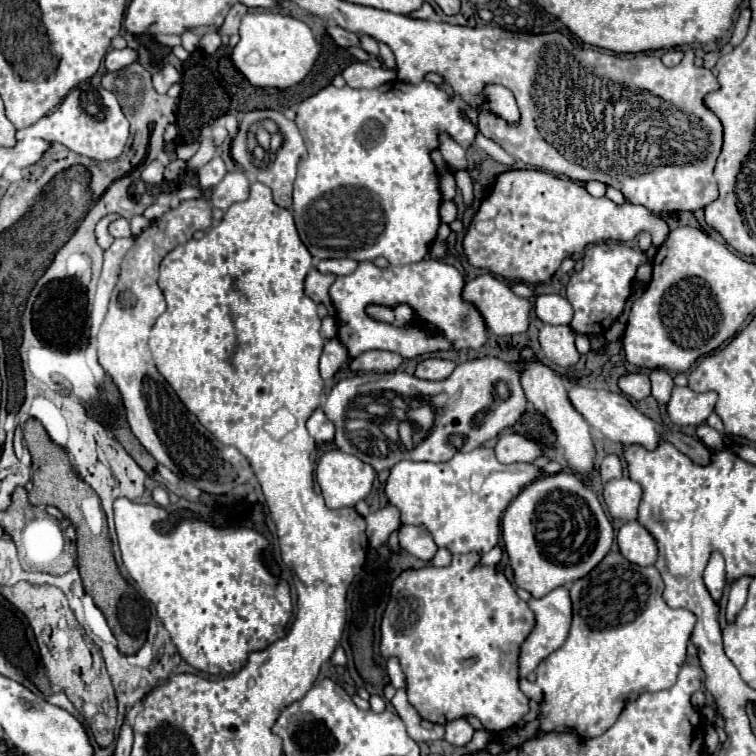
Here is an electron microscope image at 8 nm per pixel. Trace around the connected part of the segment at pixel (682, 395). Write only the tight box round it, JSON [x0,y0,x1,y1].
[666,386,718,426]

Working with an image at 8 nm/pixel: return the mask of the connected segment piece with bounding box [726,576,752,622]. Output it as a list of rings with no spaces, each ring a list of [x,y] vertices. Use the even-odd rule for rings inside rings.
[[[742,576],[740,580],[736,580],[730,586],[730,594],[728,594],[728,606],[726,606],[726,616],[730,622],[734,622],[734,618],[738,616],[738,612],[744,608],[746,604],[746,596],[748,596],[748,586],[750,586],[752,578],[750,576]]]

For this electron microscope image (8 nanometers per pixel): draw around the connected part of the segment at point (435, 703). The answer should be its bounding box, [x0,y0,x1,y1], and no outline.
[380,554,532,730]

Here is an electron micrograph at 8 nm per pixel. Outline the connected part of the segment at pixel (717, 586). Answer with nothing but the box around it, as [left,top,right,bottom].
[704,552,728,604]

